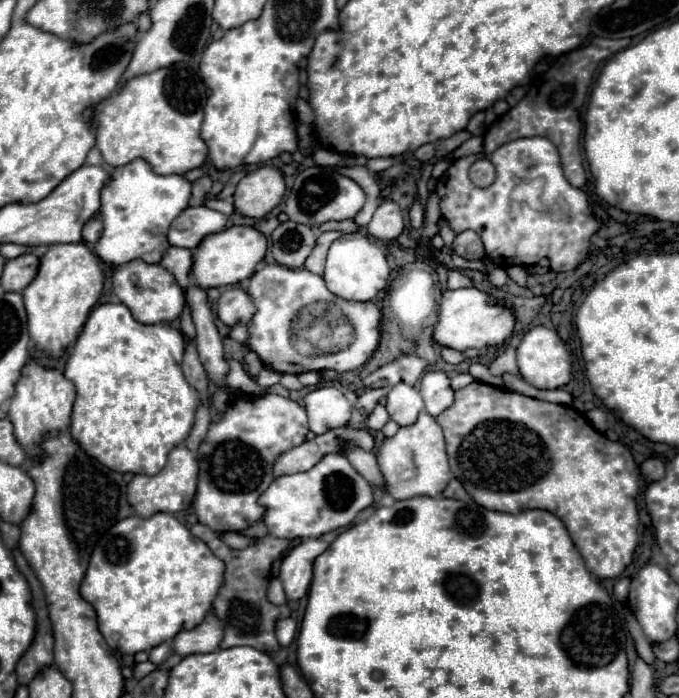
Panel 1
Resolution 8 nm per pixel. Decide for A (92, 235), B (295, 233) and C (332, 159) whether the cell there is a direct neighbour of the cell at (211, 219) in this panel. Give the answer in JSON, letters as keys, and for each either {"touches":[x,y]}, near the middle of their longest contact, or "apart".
{"A":"apart","B":"apart","C":"apart"}

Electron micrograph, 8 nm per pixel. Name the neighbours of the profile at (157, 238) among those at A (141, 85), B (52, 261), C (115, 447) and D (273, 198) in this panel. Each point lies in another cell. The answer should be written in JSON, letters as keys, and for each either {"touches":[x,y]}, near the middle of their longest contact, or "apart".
{"A":{"touches":[150,167]},"B":{"touches":[97,254]},"C":"apart","D":"apart"}

